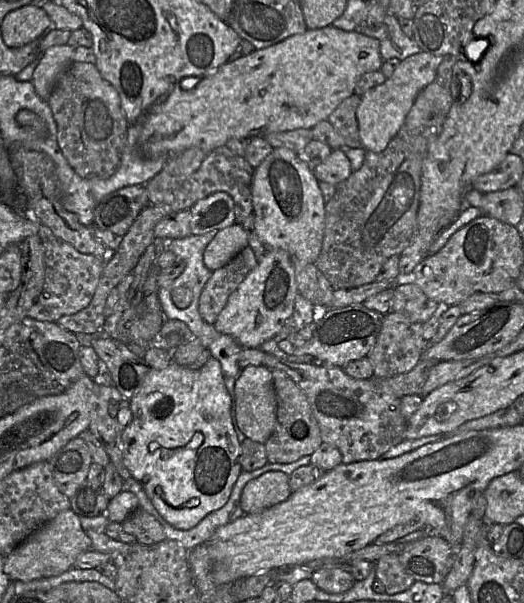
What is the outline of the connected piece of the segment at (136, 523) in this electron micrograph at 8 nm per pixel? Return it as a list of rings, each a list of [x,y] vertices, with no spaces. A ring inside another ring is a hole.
[[[141,508],[135,510],[121,524],[125,533],[132,534],[143,545],[153,545],[167,538],[159,521]]]

